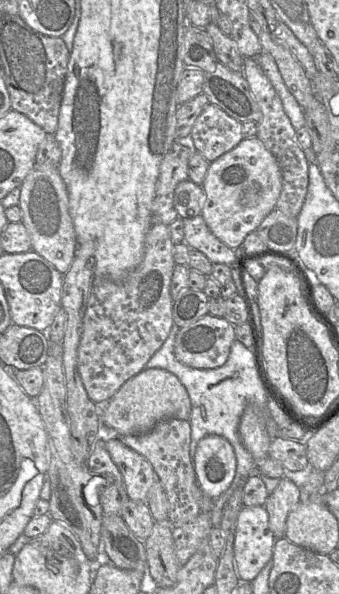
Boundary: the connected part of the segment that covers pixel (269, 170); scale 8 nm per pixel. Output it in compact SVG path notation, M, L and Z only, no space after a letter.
M258 137L244 138L236 147L210 163L203 184L201 215L210 231L231 249L237 249L245 237L256 231L263 219L276 208L282 190L282 174L276 158Z

